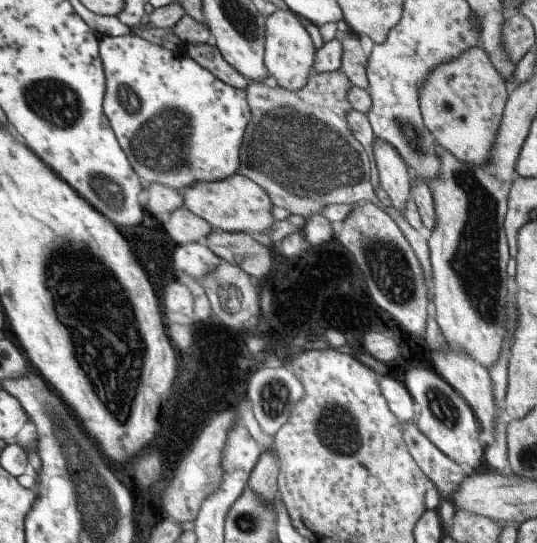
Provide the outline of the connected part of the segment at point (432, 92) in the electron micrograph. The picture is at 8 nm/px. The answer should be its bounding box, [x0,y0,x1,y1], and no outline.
[418,46,509,167]

